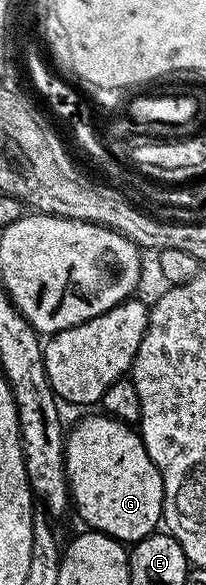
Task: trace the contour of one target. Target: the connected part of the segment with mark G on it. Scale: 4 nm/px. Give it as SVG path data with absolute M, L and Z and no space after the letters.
M83 415L66 433L66 481L70 487L73 511L83 520L87 529L103 532L114 540L137 542L150 535L162 520L162 479L160 470L148 458L141 435L131 425L113 420L111 416Z

